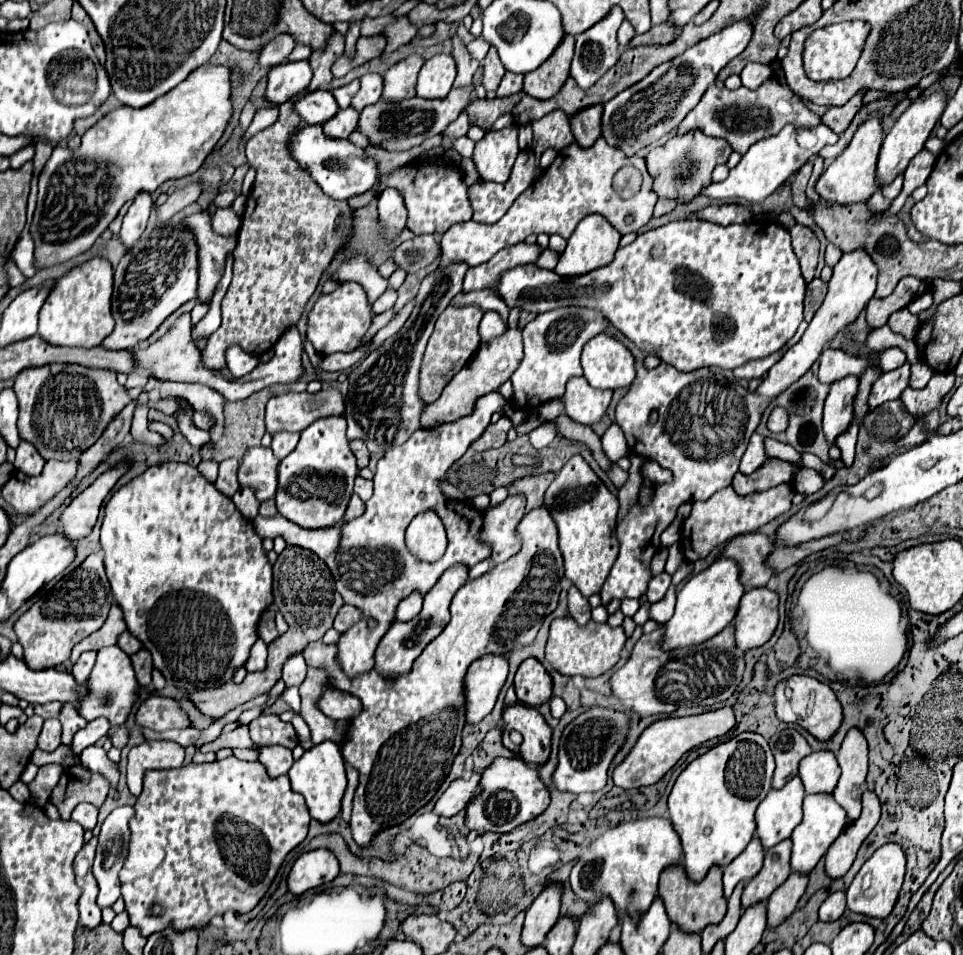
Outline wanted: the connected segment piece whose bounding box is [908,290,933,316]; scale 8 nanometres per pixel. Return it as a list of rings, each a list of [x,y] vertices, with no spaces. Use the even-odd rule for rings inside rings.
[[[928,290],[924,295],[914,299],[910,305],[908,305],[909,311],[918,316],[918,314],[926,309],[928,309],[933,303],[933,297],[931,290]]]

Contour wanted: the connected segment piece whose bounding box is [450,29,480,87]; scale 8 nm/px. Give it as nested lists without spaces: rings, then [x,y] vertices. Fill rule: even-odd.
[[[450,29],[450,33],[452,33],[452,57],[456,61],[456,71],[458,71],[454,85],[456,87],[472,85],[472,75],[476,73],[480,63],[468,55],[466,45],[460,41],[460,37],[454,33],[454,29]]]

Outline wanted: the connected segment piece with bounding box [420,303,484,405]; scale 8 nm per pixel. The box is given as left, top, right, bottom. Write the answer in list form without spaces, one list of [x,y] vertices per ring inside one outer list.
[[[452,303],[438,317],[436,329],[428,341],[428,347],[424,351],[424,361],[420,367],[420,399],[424,401],[424,405],[430,405],[440,397],[448,381],[466,365],[470,355],[474,355],[474,351],[480,347],[478,325],[482,317],[484,317],[484,311],[478,305],[456,307]]]

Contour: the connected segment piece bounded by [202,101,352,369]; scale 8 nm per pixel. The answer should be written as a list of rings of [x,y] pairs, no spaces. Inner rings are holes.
[[[286,101],[278,109],[278,121],[272,127],[256,133],[246,143],[246,159],[250,167],[256,169],[256,181],[248,195],[246,211],[242,215],[242,225],[238,231],[238,245],[232,253],[234,277],[222,299],[222,325],[210,335],[208,345],[202,351],[202,361],[208,369],[222,369],[226,365],[224,353],[230,345],[240,345],[246,353],[252,355],[258,355],[260,351],[270,351],[280,335],[288,327],[296,325],[306,301],[316,291],[322,273],[352,233],[352,209],[348,207],[348,203],[324,195],[324,191],[312,181],[312,177],[308,177],[308,171],[300,169],[300,165],[296,165],[296,159],[288,153],[288,137],[294,129],[304,125],[294,109],[294,101]]]

